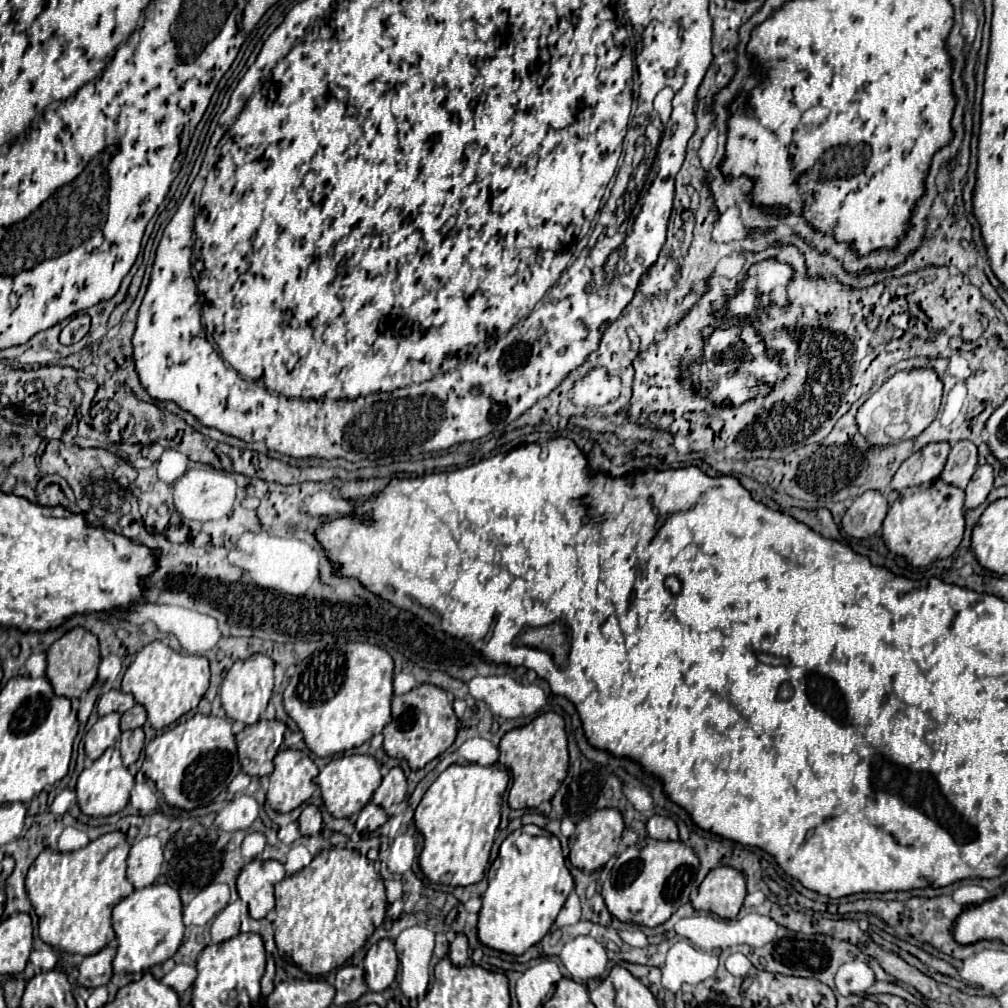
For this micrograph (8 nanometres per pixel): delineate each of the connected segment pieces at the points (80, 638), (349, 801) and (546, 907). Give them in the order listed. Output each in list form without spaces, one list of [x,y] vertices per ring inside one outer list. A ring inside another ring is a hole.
[[[76,626],[68,630],[62,638],[58,638],[46,652],[48,656],[48,668],[46,668],[46,678],[50,680],[54,692],[58,696],[66,698],[78,698],[82,692],[90,690],[98,676],[98,666],[100,666],[100,646],[98,646],[98,636],[88,632],[82,626]]]
[[[352,754],[352,756],[340,756],[324,766],[324,770],[316,776],[316,784],[322,790],[324,806],[334,818],[350,818],[352,814],[360,812],[362,806],[366,806],[374,794],[374,790],[380,786],[382,774],[380,764],[374,756],[368,754]]]
[[[520,826],[502,842],[500,854],[488,870],[488,888],[482,894],[478,918],[480,942],[506,954],[524,954],[550,932],[572,890],[574,878],[566,868],[560,840],[540,826]]]

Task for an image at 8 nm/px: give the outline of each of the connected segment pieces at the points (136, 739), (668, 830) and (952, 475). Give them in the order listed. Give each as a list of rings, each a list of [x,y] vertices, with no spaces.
[[[142,728],[122,732],[120,752],[122,752],[122,760],[124,760],[126,766],[130,766],[130,764],[134,764],[138,760],[142,748],[144,748],[144,732],[142,732]]]
[[[652,816],[646,824],[646,832],[654,840],[678,840],[676,824],[666,816]]]
[[[960,440],[952,446],[940,478],[948,484],[958,486],[958,488],[966,488],[974,470],[976,470],[976,466],[978,466],[976,444],[970,442],[970,440]]]

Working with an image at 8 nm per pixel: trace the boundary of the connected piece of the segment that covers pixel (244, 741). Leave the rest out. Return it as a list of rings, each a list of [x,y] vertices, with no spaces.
[[[266,720],[246,726],[242,734],[238,734],[238,758],[242,770],[250,776],[264,776],[272,772],[272,758],[276,756],[287,730],[284,722]]]

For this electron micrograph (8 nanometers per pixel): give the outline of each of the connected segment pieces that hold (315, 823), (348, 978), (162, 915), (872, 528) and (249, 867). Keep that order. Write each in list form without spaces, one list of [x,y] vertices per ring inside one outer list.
[[[306,806],[298,818],[298,826],[300,826],[300,832],[302,836],[312,836],[312,834],[318,834],[322,830],[322,816],[320,816],[320,810],[316,806]]]
[[[342,966],[336,972],[334,988],[336,988],[336,998],[334,998],[336,1006],[344,1006],[348,1002],[358,1000],[368,990],[364,982],[364,970],[358,966]]]
[[[152,884],[134,890],[128,898],[114,906],[112,926],[118,938],[118,952],[112,962],[114,970],[134,974],[172,958],[184,936],[182,902],[178,890],[170,888],[168,884]]]
[[[876,490],[864,492],[846,510],[842,518],[842,528],[852,538],[870,538],[882,526],[886,512],[888,512],[888,502],[880,492]]]
[[[252,860],[240,870],[238,896],[248,904],[252,918],[260,920],[274,908],[274,886],[284,876],[284,866],[278,860]]]

